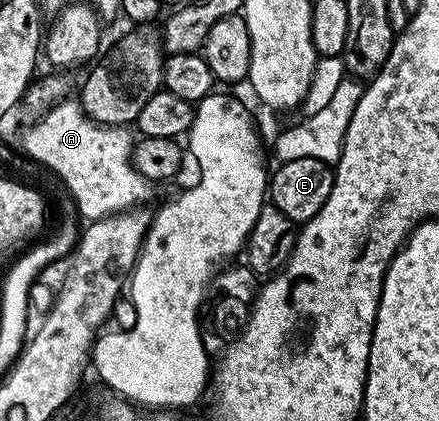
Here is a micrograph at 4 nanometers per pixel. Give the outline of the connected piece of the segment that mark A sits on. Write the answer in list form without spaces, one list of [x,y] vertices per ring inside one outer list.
[[[73,99],[62,101],[31,124],[23,135],[24,154],[59,175],[82,218],[97,220],[145,203],[152,186],[133,168],[135,137],[130,128],[94,122]]]

